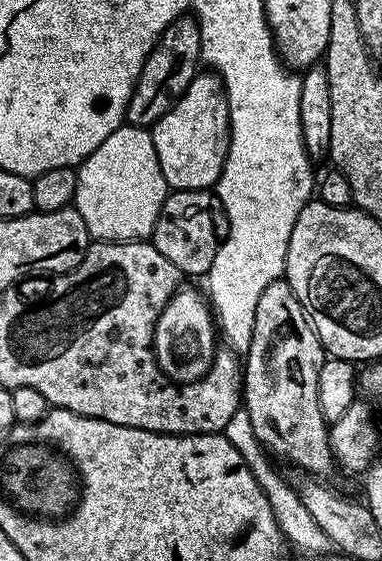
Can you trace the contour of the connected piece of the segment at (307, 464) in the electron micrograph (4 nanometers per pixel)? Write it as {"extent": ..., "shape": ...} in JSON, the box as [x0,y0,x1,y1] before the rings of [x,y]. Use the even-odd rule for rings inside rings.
{"extent":[242,279,333,475],"shape":[[[280,279],[269,283],[265,291],[261,291],[261,299],[257,303],[257,315],[253,319],[253,343],[249,345],[249,351],[245,354],[245,368],[243,370],[243,399],[242,406],[247,410],[249,421],[247,425],[253,436],[268,449],[275,457],[280,457],[283,461],[288,461],[291,465],[296,465],[299,469],[304,469],[307,475],[323,475],[333,469],[333,458],[331,456],[331,435],[329,432],[329,422],[321,415],[321,405],[317,403],[317,375],[321,371],[325,360],[325,350],[323,344],[319,342],[319,336],[315,334],[315,328],[311,326],[306,313],[303,312],[303,304],[293,295],[286,279]]]}

